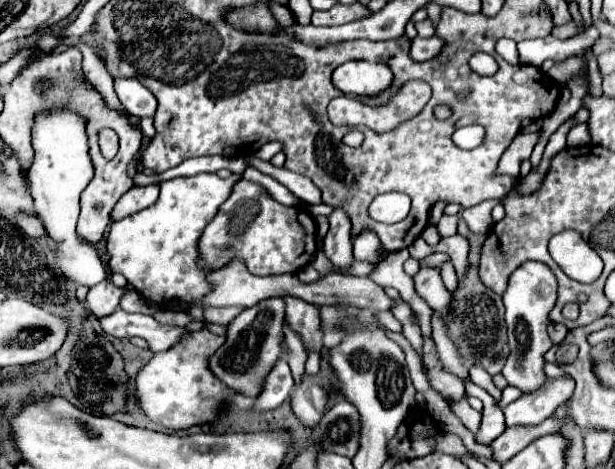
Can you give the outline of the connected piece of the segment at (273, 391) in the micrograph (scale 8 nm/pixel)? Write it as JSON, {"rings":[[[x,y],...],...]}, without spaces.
{"rings":[[[279,359],[273,365],[271,373],[265,377],[263,389],[261,389],[259,397],[253,403],[253,409],[255,411],[273,411],[273,409],[277,409],[289,397],[291,387],[293,387],[293,379],[291,379],[289,365],[285,363],[285,359]]]}

